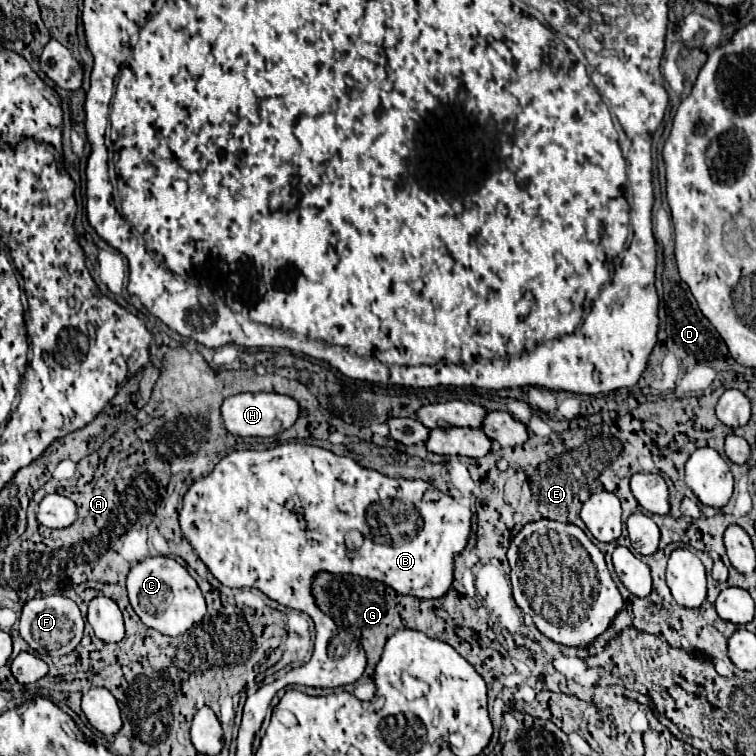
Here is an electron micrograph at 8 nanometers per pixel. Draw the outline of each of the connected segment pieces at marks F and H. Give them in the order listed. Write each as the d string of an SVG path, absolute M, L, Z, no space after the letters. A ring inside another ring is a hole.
M62 595L36 597L28 601L22 609L20 635L30 645L30 649L34 649L38 655L60 657L74 651L82 639L82 631L84 631L84 619L80 615L80 609L68 597L62 597Z
M240 393L224 399L222 419L226 429L238 437L272 437L290 429L300 417L300 405L290 395L280 393Z

